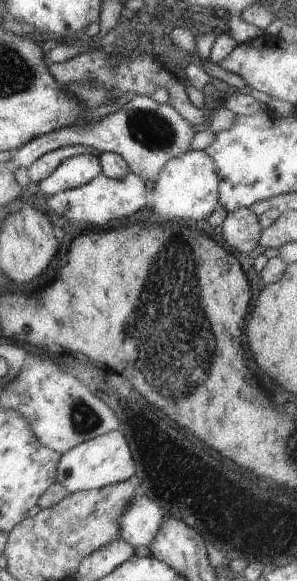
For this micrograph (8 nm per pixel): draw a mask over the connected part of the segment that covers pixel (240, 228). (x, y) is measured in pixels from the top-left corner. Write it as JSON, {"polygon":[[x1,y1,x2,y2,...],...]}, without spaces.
{"polygon":[[249,208,227,212,220,225,225,246,232,253,245,256,258,244,261,228]]}

